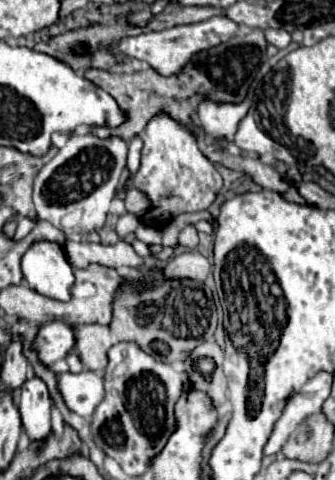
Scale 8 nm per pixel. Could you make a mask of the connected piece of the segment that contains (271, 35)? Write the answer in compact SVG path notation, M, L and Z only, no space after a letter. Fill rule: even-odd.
M266 29L264 31L264 37L266 37L266 41L270 43L270 45L274 45L274 47L278 47L278 49L284 49L284 47L288 47L290 45L290 33L288 31L284 31L284 29Z

